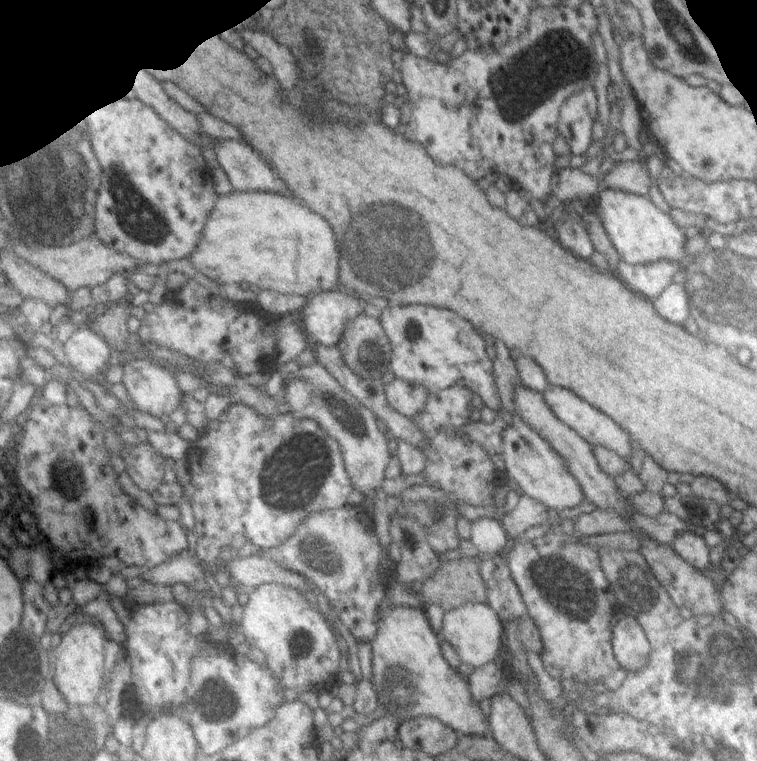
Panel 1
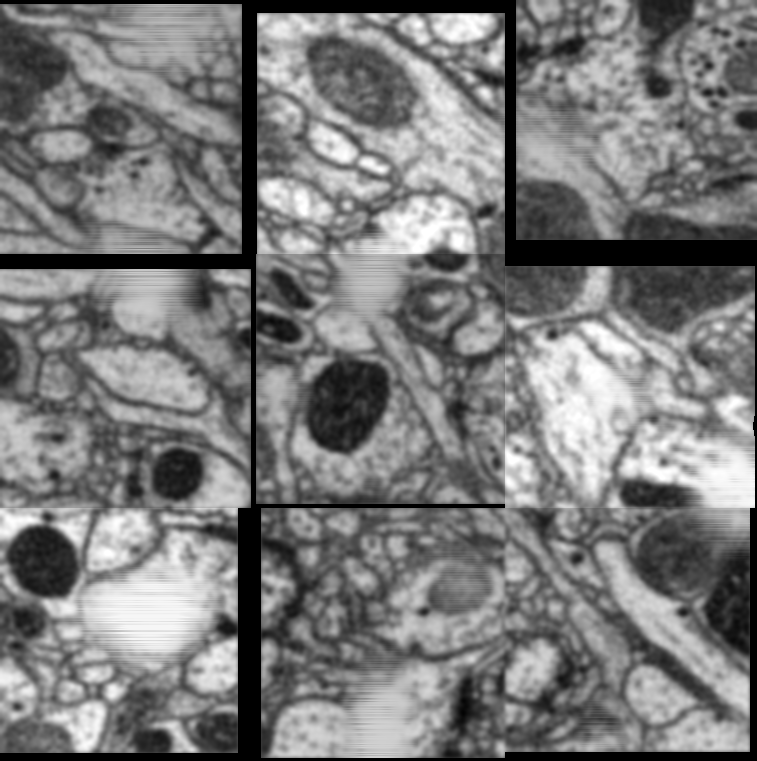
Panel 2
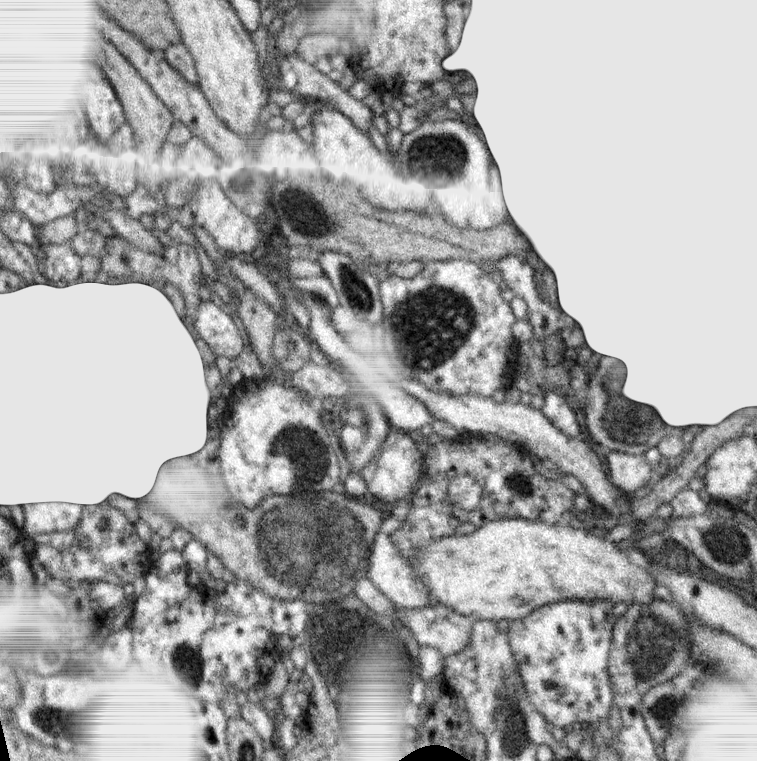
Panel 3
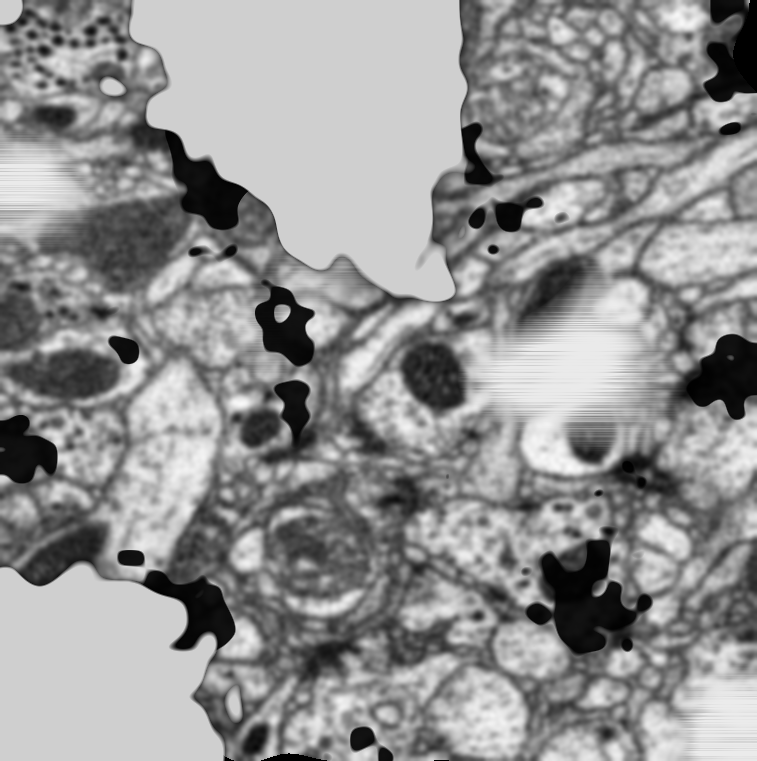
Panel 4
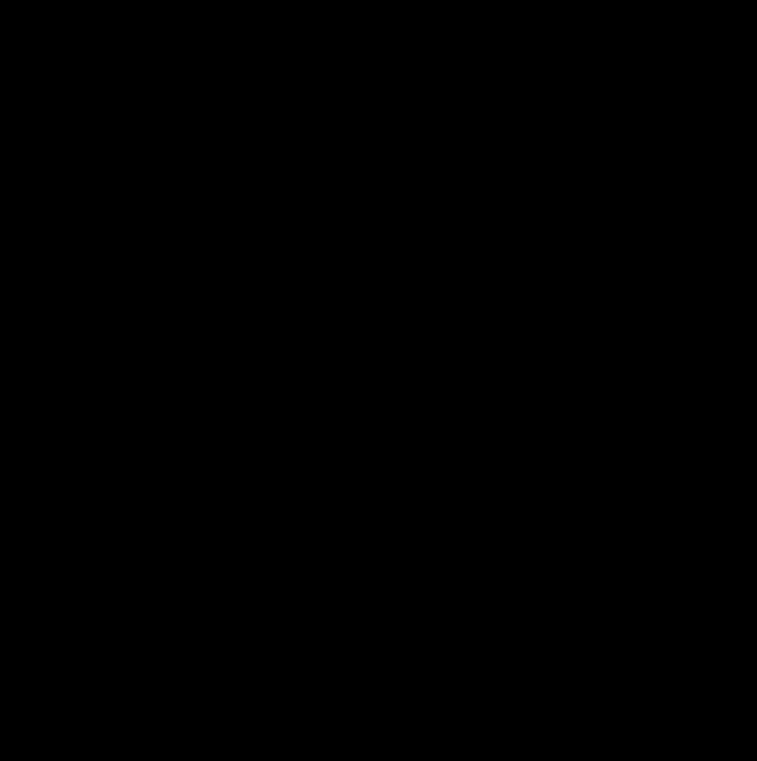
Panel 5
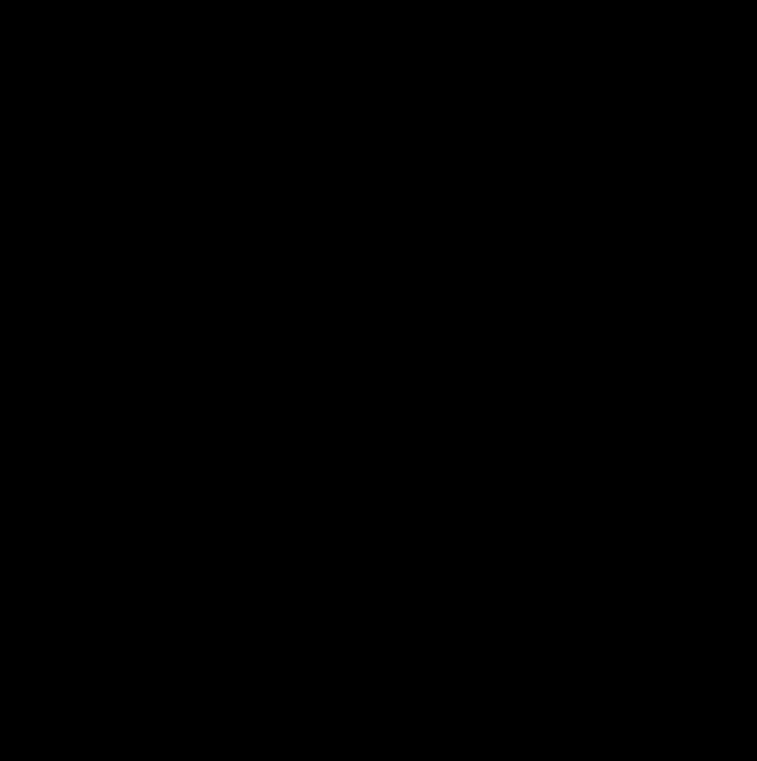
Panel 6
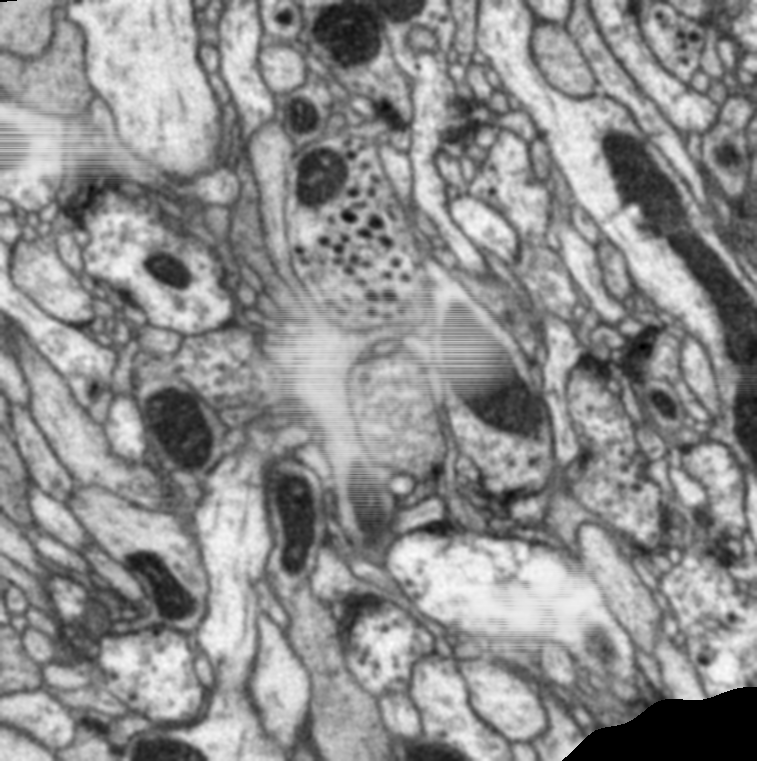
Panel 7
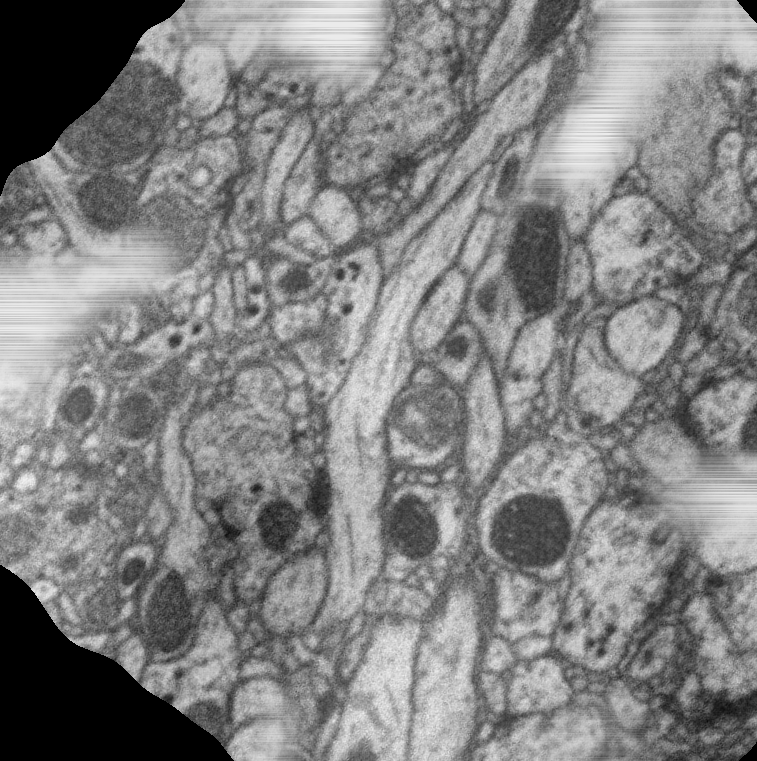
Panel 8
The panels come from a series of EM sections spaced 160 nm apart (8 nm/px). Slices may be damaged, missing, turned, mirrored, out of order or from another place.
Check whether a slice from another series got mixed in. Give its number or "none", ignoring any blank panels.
7

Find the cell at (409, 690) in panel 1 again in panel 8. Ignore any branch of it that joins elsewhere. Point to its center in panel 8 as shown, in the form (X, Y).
(601, 393)

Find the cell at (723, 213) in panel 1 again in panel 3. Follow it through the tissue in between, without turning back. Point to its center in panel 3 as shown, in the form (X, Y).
(117, 554)

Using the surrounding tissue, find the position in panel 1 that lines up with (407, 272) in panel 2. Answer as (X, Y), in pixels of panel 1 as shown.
(408, 375)

